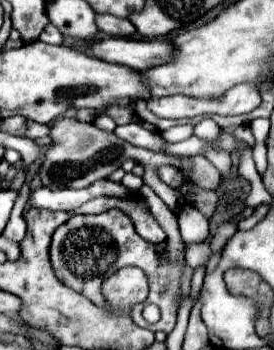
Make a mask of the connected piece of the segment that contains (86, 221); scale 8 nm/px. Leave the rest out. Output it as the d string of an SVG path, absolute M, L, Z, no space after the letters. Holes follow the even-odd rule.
M105 211L99 215L75 215L67 223L63 223L55 233L53 233L53 243L51 243L51 265L55 269L57 279L91 299L95 305L107 307L101 295L101 283L109 275L113 275L117 269L133 265L145 271L149 280L149 295L143 305L137 305L133 309L133 321L139 327L145 327L149 331L165 331L171 333L175 327L177 319L177 293L179 293L179 277L181 269L175 263L169 263L163 255L163 243L153 245L149 241L143 241L135 233L135 227L131 225L131 219L123 211ZM147 303L155 303L161 309L161 319L157 323L147 323L141 315L143 307Z

